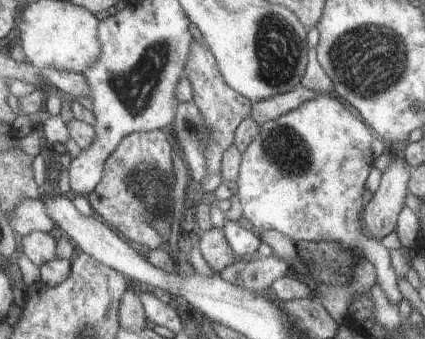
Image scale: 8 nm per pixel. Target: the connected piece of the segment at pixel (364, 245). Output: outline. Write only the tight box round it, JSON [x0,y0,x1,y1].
[235,95,403,305]

